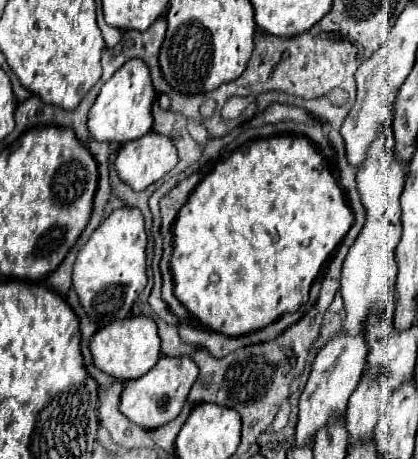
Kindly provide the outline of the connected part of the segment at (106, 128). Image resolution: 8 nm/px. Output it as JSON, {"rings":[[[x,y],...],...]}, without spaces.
{"rings":[[[140,60],[126,62],[100,90],[94,106],[88,114],[88,132],[98,142],[130,142],[152,130],[152,104],[156,92],[152,90],[152,80],[148,66]]]}

